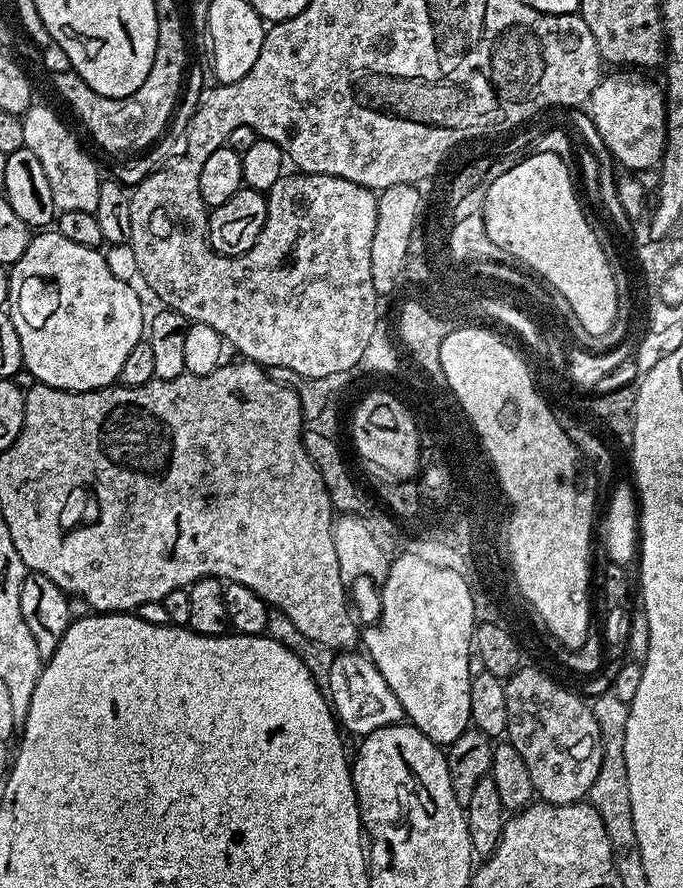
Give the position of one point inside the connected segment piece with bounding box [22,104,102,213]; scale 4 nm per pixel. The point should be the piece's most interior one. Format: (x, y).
(75, 181)

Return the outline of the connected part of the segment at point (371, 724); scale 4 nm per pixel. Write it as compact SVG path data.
M340 650L333 655L326 695L341 729L345 733L353 732L356 738L369 736L382 726L399 724L405 719L398 698L394 698L394 690L386 686L386 678L382 678L378 666L360 650Z

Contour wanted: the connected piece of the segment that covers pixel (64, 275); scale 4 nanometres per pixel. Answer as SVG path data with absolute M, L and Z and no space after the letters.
M44 230L33 235L26 246L26 254L11 265L8 308L14 330L18 330L18 342L22 342L24 368L33 376L33 381L67 392L89 392L115 385L130 350L134 350L145 335L146 316L144 318L144 304L139 294L112 273L102 253L78 246L78 242L62 238L62 234L55 230Z

